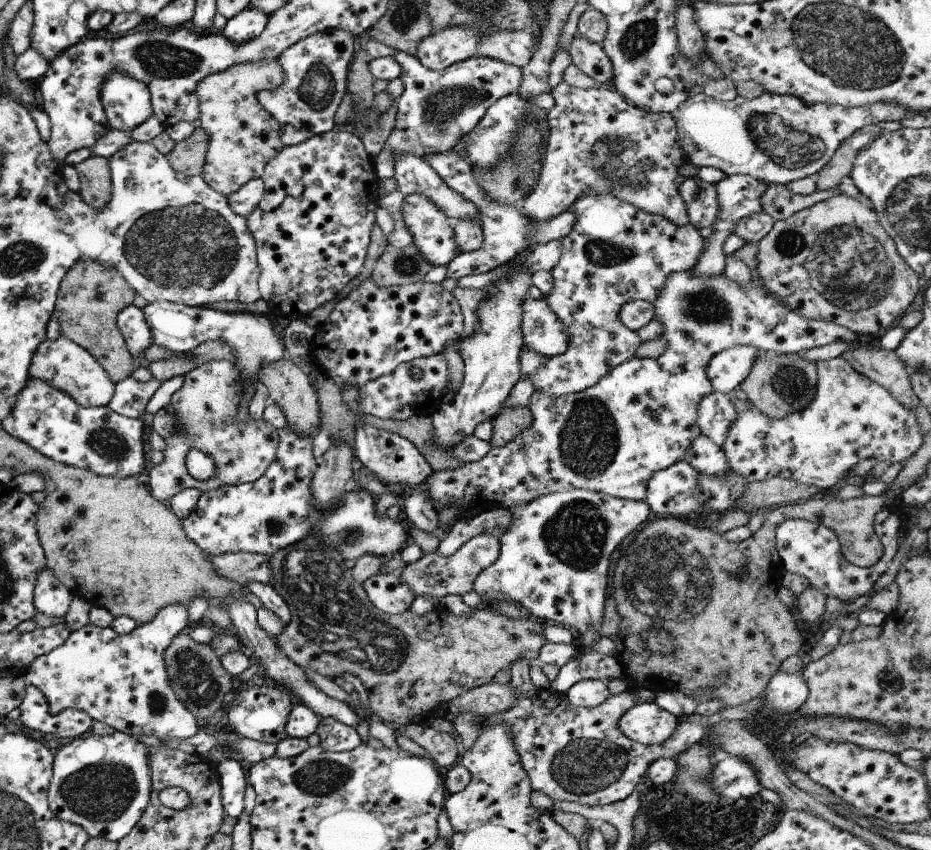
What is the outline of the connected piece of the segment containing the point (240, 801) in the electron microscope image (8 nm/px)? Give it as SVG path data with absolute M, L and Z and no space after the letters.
M222 759L217 766L221 784L221 801L225 814L238 818L245 807L244 797L246 787L245 770L241 762L234 759Z

